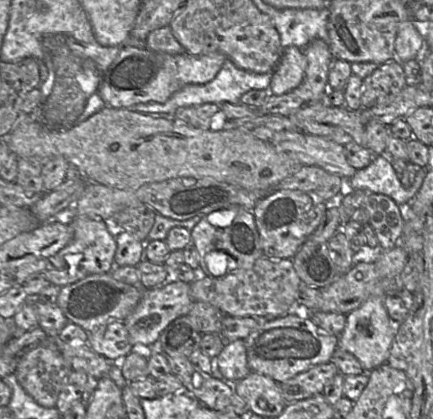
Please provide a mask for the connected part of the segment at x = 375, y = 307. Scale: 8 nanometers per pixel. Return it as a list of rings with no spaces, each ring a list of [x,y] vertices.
[[[370,296],[364,304],[347,314],[346,317],[347,323],[339,336],[338,348],[354,355],[366,373],[386,364],[397,327],[401,323],[394,322],[389,318],[384,305],[384,296]]]

